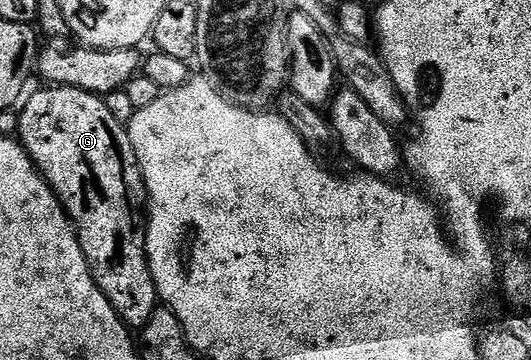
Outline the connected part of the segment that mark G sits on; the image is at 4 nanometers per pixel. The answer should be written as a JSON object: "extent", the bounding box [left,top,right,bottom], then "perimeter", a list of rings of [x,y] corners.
{"extent":[17,85,160,328],"perimeter":[[[47,85],[42,89],[46,90],[38,90],[25,99],[21,107],[22,115],[18,118],[17,137],[34,161],[35,168],[54,189],[54,195],[73,222],[94,283],[100,288],[100,292],[104,292],[127,327],[141,328],[154,315],[154,311],[159,309],[160,299],[158,290],[154,287],[150,262],[146,259],[144,211],[147,209],[148,199],[146,185],[132,148],[130,131],[124,128],[123,123],[122,126],[118,123],[118,118],[110,111],[110,106],[106,103],[109,101],[105,97],[71,86]]]}

